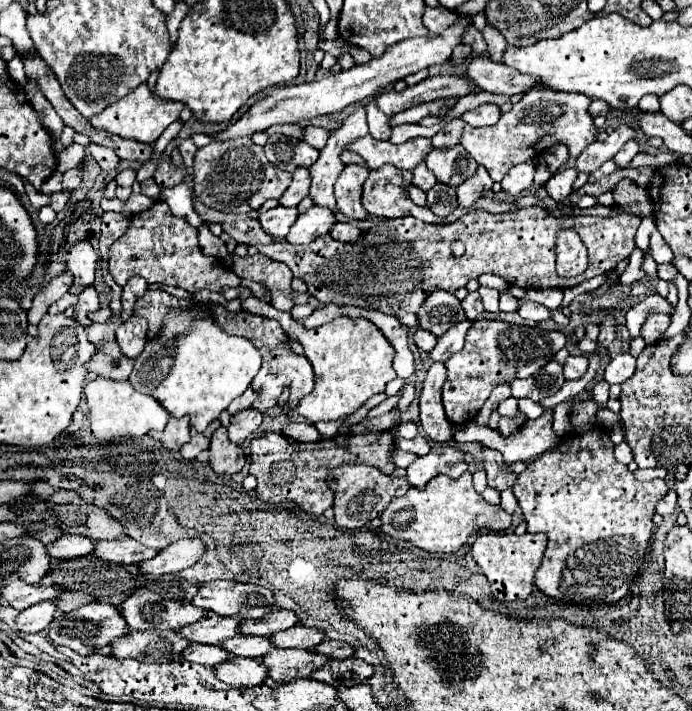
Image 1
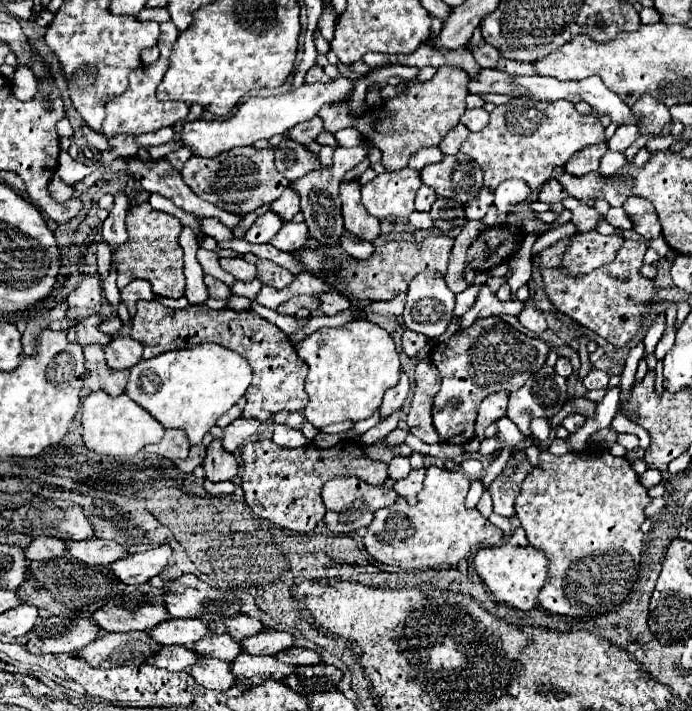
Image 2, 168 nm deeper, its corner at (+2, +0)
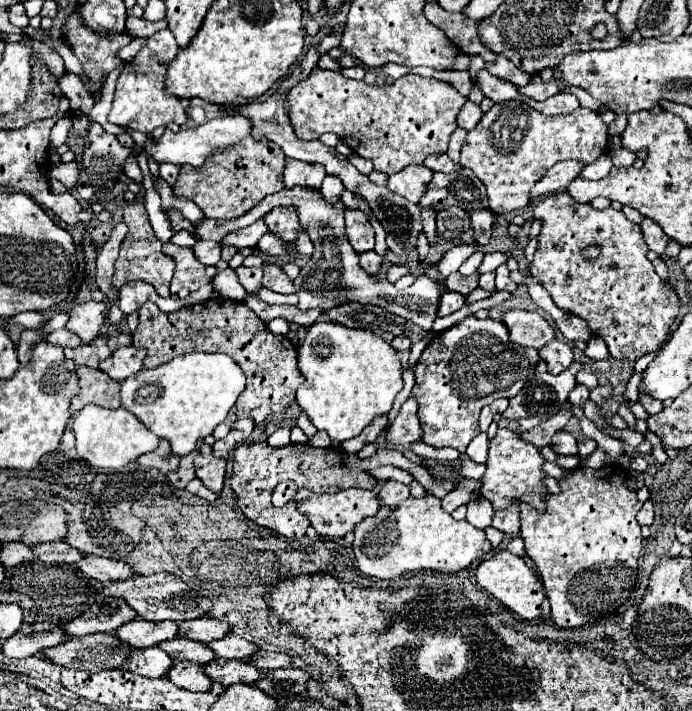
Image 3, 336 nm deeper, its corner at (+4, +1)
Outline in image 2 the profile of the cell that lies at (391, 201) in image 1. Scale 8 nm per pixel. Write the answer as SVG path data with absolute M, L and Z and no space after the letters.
M401 168L385 172L361 188L361 202L377 220L407 218L415 210L413 200L419 186L421 178L417 170Z

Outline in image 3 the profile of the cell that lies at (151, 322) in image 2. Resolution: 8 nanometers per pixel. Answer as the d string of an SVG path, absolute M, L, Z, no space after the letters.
M213 297L173 313L163 313L149 301L139 309L139 325L133 331L133 345L147 351L147 369L193 351L229 355L247 377L247 387L235 403L237 417L251 417L255 423L263 423L273 413L285 413L295 401L297 387L303 383L303 373L297 369L297 347L287 337L273 335L243 303L225 297Z

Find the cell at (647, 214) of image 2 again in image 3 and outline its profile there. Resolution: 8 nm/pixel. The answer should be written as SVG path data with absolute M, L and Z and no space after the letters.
M647 217L643 219L641 229L643 229L643 235L645 235L647 247L661 257L663 251L665 251L665 247L667 247L667 243L669 243L669 237L663 235L663 231L657 227L657 223L653 223L653 221L647 219Z

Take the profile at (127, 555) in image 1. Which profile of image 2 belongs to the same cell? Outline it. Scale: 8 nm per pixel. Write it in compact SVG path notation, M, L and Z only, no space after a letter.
M89 538L83 542L69 542L69 552L73 558L91 564L91 566L109 566L115 560L127 556L127 550L121 548L115 540L103 540L103 538Z

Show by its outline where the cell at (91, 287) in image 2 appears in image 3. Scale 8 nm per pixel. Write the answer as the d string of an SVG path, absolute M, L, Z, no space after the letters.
M95 301L81 303L69 311L67 329L73 331L75 335L79 335L79 339L89 345L101 333L105 317L107 317L107 305L105 303L95 303Z

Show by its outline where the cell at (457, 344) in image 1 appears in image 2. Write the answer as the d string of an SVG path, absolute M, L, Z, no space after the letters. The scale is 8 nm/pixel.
M483 286L479 292L479 298L475 302L475 308L469 310L463 318L459 318L459 330L465 330L473 324L473 320L485 318L485 316L499 316L499 314L511 314L517 316L523 310L523 302L519 300L511 300L511 302L499 302L497 296Z

